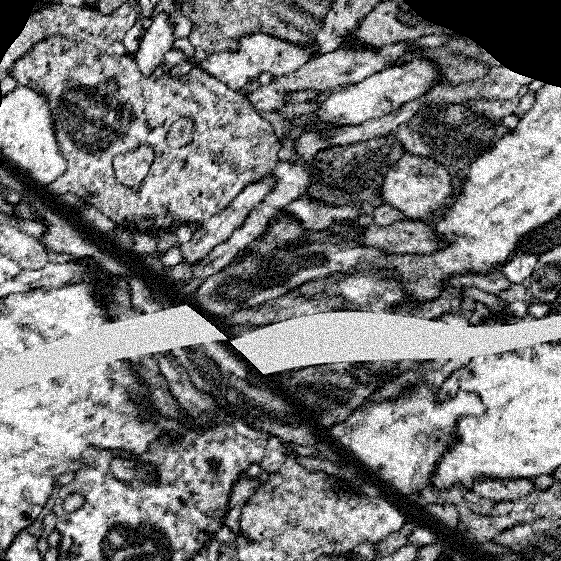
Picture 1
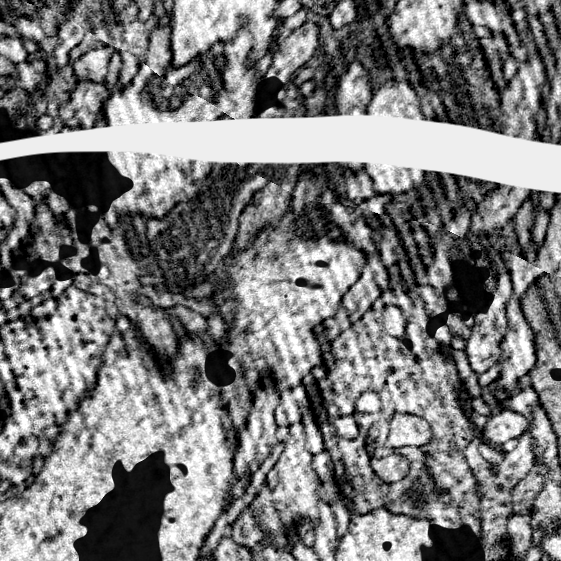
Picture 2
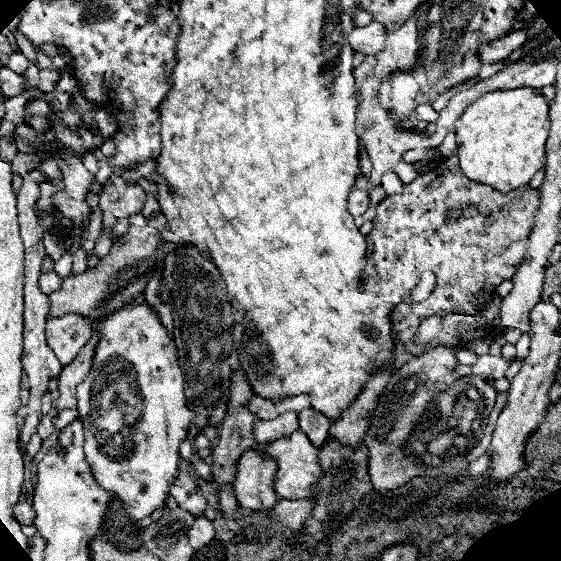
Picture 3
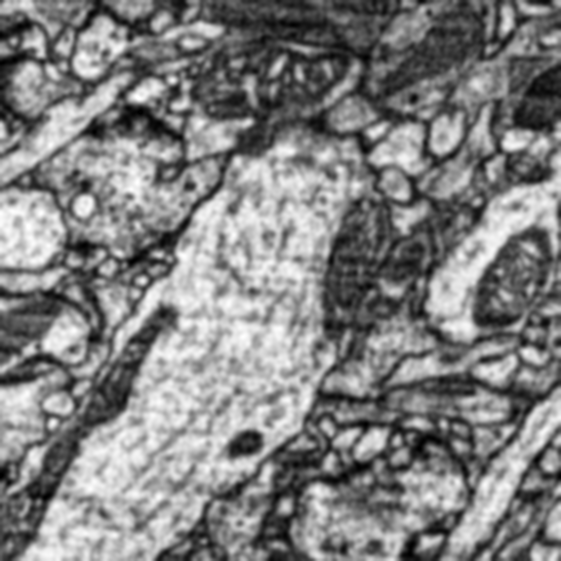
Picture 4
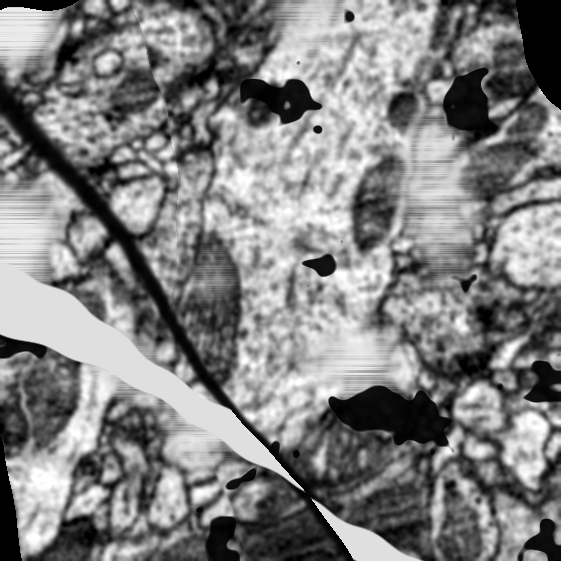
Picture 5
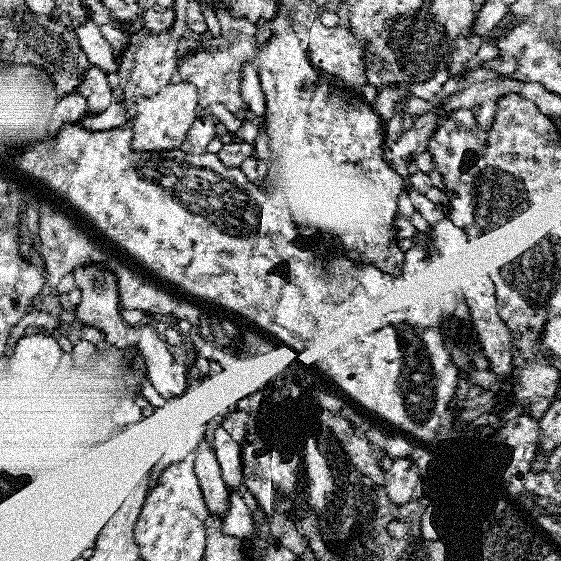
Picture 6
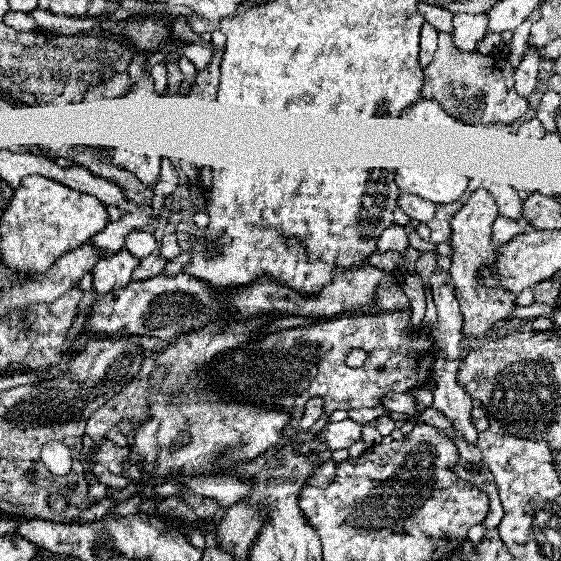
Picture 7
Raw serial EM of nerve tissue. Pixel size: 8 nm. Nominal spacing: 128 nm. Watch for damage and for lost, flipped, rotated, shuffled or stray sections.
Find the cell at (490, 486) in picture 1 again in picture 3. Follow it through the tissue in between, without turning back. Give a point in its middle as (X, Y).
(76, 371)

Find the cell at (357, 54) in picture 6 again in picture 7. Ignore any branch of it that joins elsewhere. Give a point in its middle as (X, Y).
(482, 307)

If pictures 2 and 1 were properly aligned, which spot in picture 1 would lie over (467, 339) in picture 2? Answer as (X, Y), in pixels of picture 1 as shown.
(251, 73)

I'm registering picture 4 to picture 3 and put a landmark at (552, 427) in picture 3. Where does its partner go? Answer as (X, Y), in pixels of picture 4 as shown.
(168, 12)

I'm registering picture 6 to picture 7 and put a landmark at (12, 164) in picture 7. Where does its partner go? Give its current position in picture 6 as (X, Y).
(115, 548)

